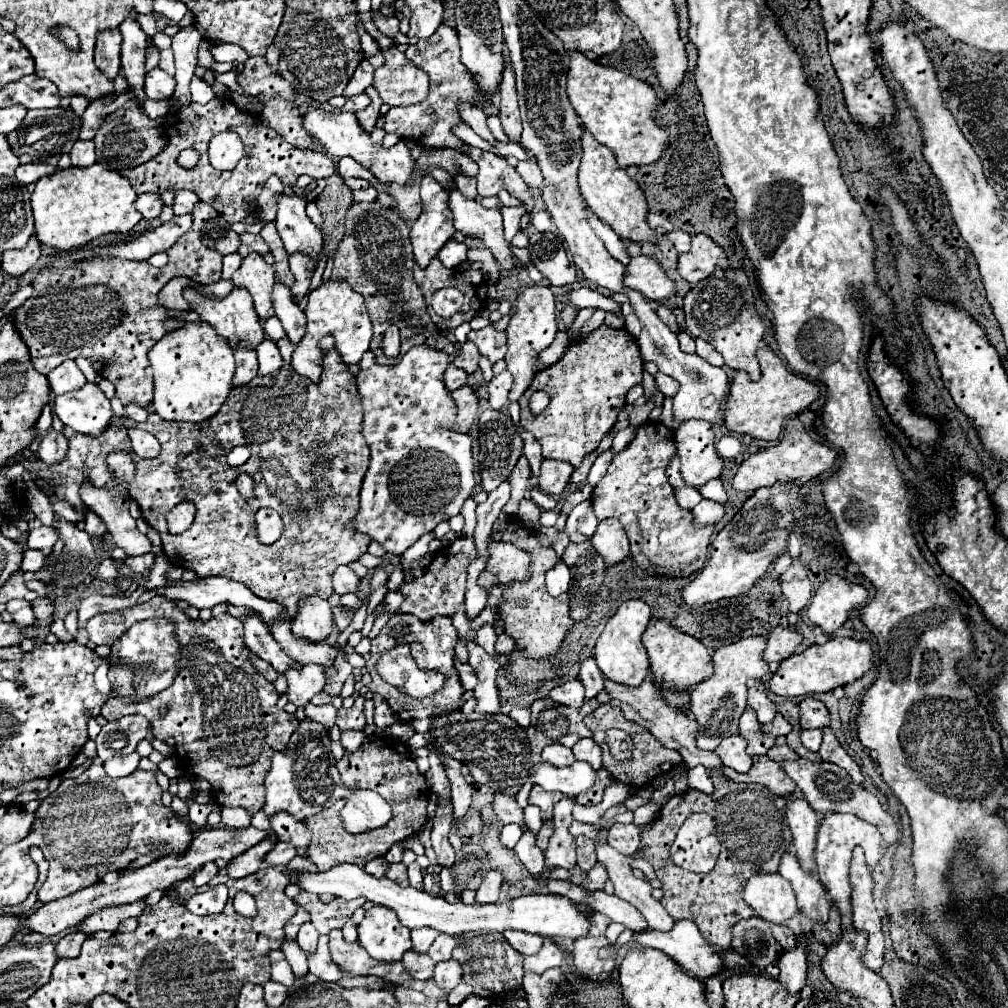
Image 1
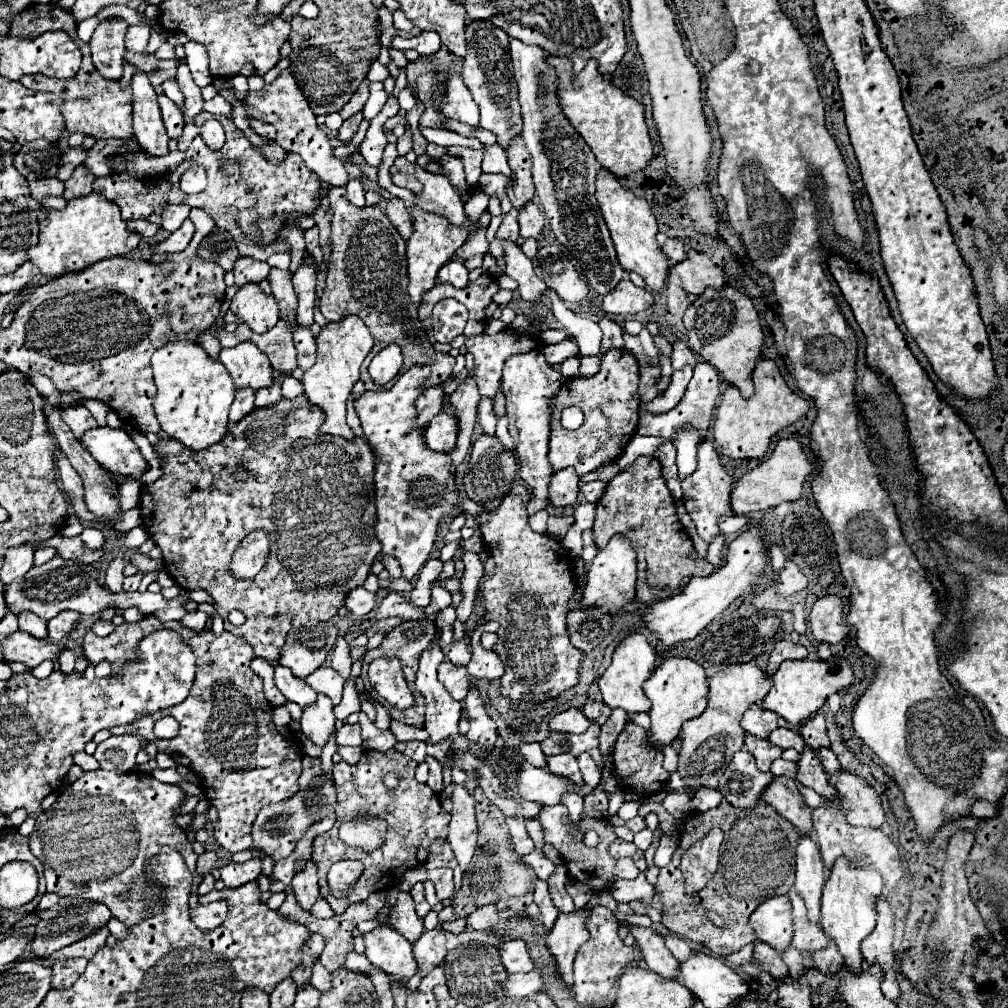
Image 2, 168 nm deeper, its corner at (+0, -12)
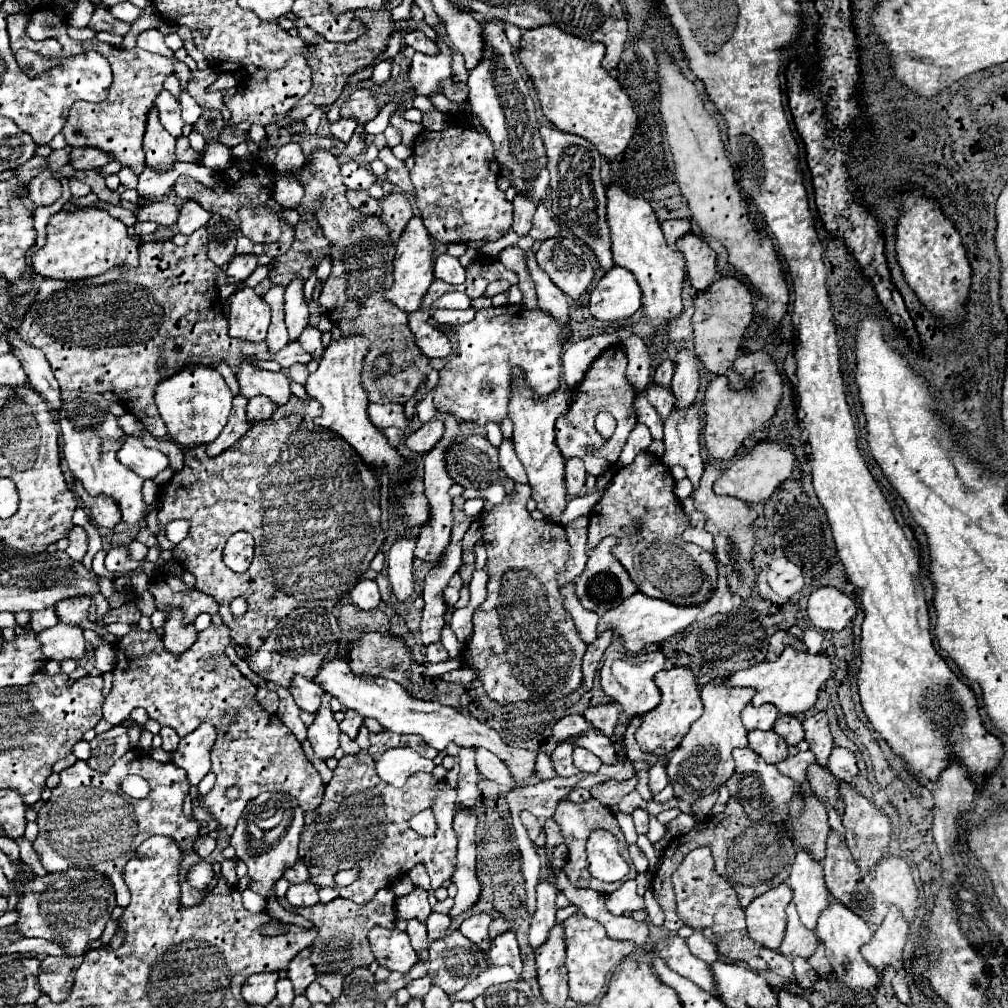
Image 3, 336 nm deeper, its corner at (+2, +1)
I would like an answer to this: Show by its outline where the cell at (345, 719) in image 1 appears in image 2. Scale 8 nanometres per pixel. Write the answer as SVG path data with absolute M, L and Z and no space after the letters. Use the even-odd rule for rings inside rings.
M343 724L337 728L337 744L343 746L361 746L361 726L359 724Z

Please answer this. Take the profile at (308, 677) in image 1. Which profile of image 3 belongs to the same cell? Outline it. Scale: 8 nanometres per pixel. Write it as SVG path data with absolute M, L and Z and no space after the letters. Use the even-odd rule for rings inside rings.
M325 693L321 701L321 709L317 711L315 723L309 727L309 743L313 747L313 755L321 761L327 761L335 755L339 747L339 723L335 721L331 709L329 709L331 695Z

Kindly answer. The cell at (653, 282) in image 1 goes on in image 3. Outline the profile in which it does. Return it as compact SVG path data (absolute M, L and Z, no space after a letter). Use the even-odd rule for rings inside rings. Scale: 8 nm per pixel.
M623 267L609 269L589 295L589 313L599 321L621 321L641 307L641 289L633 273Z

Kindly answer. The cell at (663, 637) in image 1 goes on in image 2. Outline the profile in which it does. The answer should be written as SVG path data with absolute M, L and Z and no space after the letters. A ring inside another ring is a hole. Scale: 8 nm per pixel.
M683 656L663 658L661 664L651 672L649 680L643 684L643 690L645 690L645 696L649 696L653 704L649 710L649 718L651 718L649 742L659 744L659 746L671 744L679 736L681 724L685 720L697 718L709 700L709 686L707 686L707 676L705 676L703 666Z

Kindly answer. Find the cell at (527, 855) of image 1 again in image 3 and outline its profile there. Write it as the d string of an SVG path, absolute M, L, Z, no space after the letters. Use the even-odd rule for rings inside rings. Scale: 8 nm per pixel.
M551 883L537 885L537 911L529 931L529 943L533 949L541 947L541 943L549 939L549 931L555 927L555 913L557 913L555 897L557 889Z

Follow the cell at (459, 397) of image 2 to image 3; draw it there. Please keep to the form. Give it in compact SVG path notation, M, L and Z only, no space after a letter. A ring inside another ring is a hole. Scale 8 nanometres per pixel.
M447 415L445 419L445 435L443 439L437 443L437 447L433 451L429 451L425 455L425 495L429 499L431 505L431 519L425 527L421 527L419 531L419 539L417 539L417 547L415 547L415 557L423 559L427 563L441 563L445 549L451 541L451 527L453 527L453 515L451 515L451 497L449 497L449 487L453 485L453 479L449 479L449 473L445 469L445 449L449 447L451 441L455 441L459 437L459 425L457 419L453 415Z

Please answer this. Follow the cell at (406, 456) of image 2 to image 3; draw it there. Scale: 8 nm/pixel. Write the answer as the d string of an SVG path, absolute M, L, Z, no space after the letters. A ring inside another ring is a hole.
M399 539L389 551L387 559L387 577L391 583L391 593L399 603L405 603L411 599L415 591L415 579L413 579L413 539Z

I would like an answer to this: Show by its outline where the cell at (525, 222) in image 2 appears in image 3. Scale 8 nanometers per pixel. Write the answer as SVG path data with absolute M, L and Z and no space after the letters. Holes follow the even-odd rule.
M539 203L539 205L541 207L537 207L537 211L535 211L533 227L531 227L529 235L535 241L545 241L545 239L551 239L551 237L559 237L561 235L561 227L553 221L553 217L547 211L547 207L543 203Z

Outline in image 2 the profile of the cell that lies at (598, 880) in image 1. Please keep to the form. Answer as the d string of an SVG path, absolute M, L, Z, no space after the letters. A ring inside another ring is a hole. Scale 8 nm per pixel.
M579 908L569 914L561 914L555 920L551 934L547 936L549 950L557 960L559 974L567 986L573 984L575 952L581 944L587 942L587 916L591 916L589 908Z

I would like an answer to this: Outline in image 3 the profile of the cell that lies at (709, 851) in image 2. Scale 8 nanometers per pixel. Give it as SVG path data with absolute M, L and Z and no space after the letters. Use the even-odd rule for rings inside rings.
M699 847L685 857L685 861L673 873L673 887L677 897L679 919L693 929L709 927L717 937L717 947L723 957L749 963L759 955L761 945L751 941L745 931L745 909L739 905L733 887L725 879L721 879L721 875L715 873L715 863L709 847Z

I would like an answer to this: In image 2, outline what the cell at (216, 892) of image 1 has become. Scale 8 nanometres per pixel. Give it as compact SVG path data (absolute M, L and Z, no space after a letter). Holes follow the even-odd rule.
M107 770L85 772L77 782L93 782L93 784L91 784L91 788L87 788L87 784L85 786L69 784L67 788L63 788L63 792L57 796L57 802L49 810L45 810L37 816L35 830L29 836L31 852L41 860L41 864L45 868L47 892L53 892L57 896L83 896L83 898L91 898L91 900L97 898L97 900L101 900L101 904L109 906L113 918L121 920L127 926L133 926L164 909L164 902L159 898L164 890L154 884L151 878L145 876L145 866L155 854L161 852L163 846L169 846L185 858L187 868L193 872L188 904L190 917L195 926L201 930L213 930L213 928L217 928L217 924L223 924L223 920L227 916L227 902L215 900L205 906L198 903L197 890L203 876L195 872L197 854L195 854L191 842L187 840L187 834L183 830L179 830L177 826L171 826L171 824L175 824L173 816L179 810L179 802L185 798L185 792L179 786L163 784L143 772L121 774L121 772L107 772ZM87 790L91 790L91 792L87 792ZM125 893L127 898L119 897Z

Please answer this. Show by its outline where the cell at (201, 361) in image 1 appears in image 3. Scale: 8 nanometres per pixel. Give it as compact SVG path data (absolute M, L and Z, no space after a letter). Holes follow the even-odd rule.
M201 365L185 367L185 371L179 371L171 379L161 381L155 395L155 403L161 413L161 419L167 425L169 437L183 447L197 447L215 441L227 423L231 401L233 395L219 371Z

